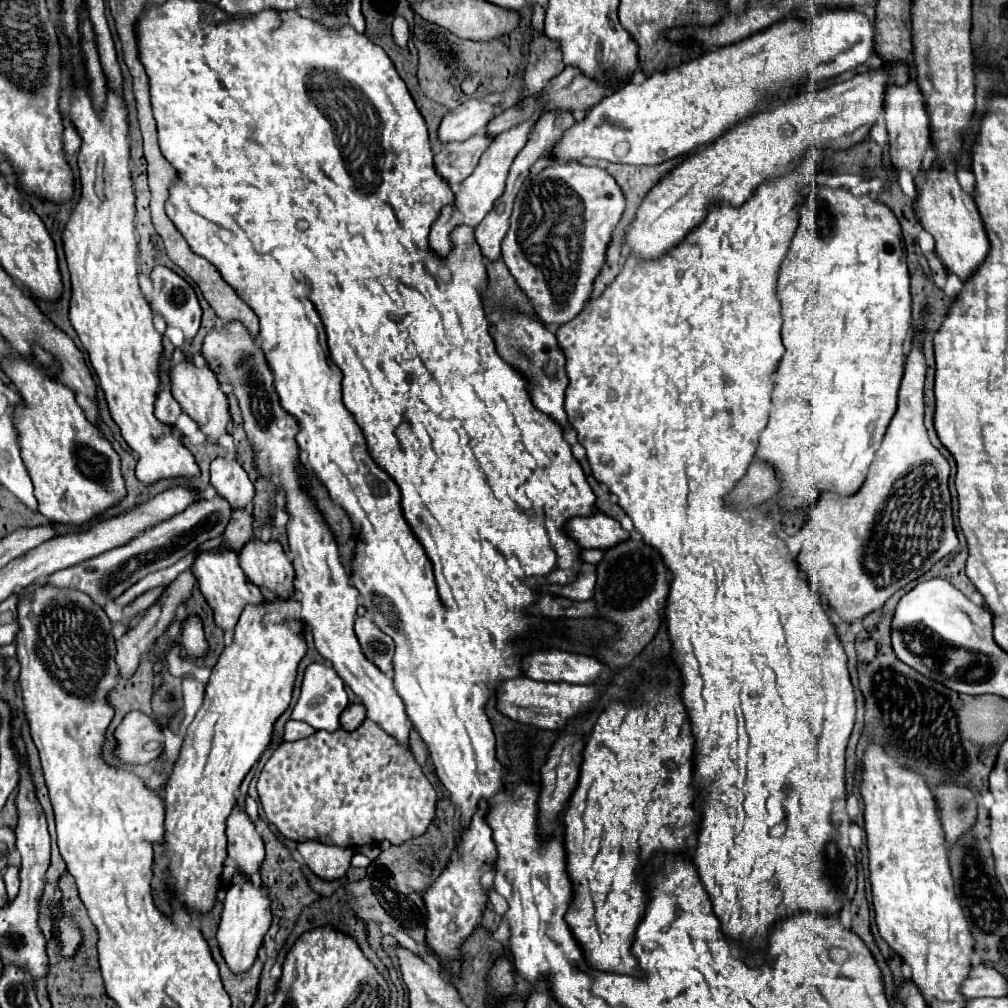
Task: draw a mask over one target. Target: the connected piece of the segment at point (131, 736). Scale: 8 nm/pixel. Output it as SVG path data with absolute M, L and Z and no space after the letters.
M131 711L115 729L115 757L129 765L149 763L161 755L161 739L163 733L151 717L139 711Z

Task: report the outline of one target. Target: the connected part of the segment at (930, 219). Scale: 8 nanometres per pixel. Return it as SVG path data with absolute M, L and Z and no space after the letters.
M933 165L931 171L925 171L925 185L917 191L915 211L923 229L935 237L935 251L941 257L943 265L961 281L967 281L977 271L977 267L987 259L991 245L979 209L973 197L961 189L953 169L935 171Z

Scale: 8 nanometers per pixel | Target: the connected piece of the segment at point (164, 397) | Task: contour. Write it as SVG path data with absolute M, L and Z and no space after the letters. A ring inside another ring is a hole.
M163 389L155 401L155 417L159 421L167 421L171 425L175 425L175 419L181 415L181 407L175 401L175 397L171 395L171 391Z

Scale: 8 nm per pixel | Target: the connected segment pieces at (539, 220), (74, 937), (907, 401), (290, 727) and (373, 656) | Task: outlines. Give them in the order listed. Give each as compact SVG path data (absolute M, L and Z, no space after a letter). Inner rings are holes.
M579 163L549 165L539 175L523 183L519 199L515 199L509 231L503 239L503 261L519 287L531 299L535 313L549 327L559 327L581 313L585 307L593 279L597 277L611 233L625 209L625 197L617 181L601 167L587 167Z
M63 919L59 923L59 937L61 937L61 943L63 943L63 955L71 957L75 953L75 947L81 943L79 929L73 923L69 923L67 919Z
M925 327L917 329L907 361L905 361L905 375L901 381L901 401L897 413L893 415L883 443L869 465L867 479L859 487L857 493L843 497L835 495L833 491L823 491L819 499L813 503L809 519L803 527L803 547L797 555L799 567L807 573L807 579L815 583L827 597L827 605L843 619L843 621L857 621L867 613L883 607L883 603L903 589L907 583L919 579L925 571L929 571L935 561L945 557L947 553L955 551L959 541L953 527L951 515L951 495L949 495L949 461L941 455L941 451L929 441L925 429L925 401L923 401L923 387L925 387L925 355L923 355L923 337Z
M289 719L285 723L285 733L283 733L283 741L297 741L297 739L303 739L307 735L311 735L313 729L311 725L305 725L305 723L299 723L299 721L293 721Z
M357 617L355 619L355 633L359 637L359 643L363 647L363 653L385 673L393 671L393 655L395 655L395 645L389 635L385 635L377 625L367 617Z

